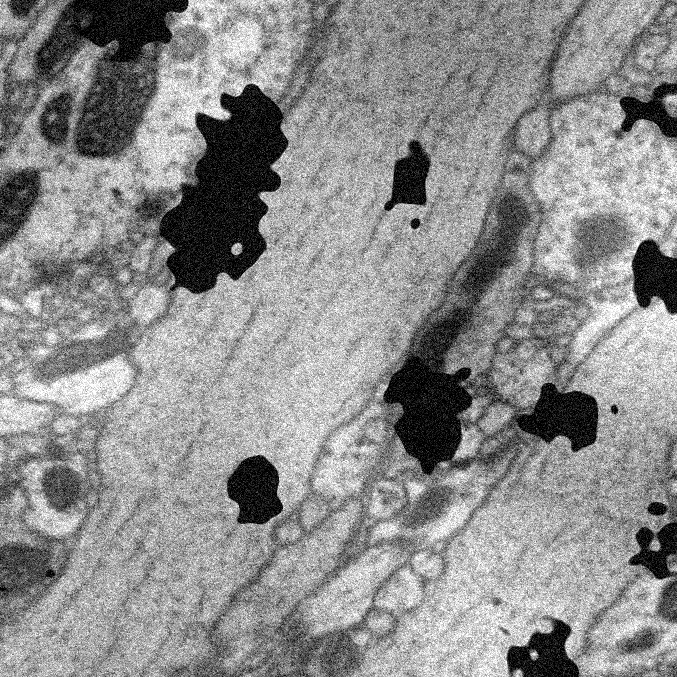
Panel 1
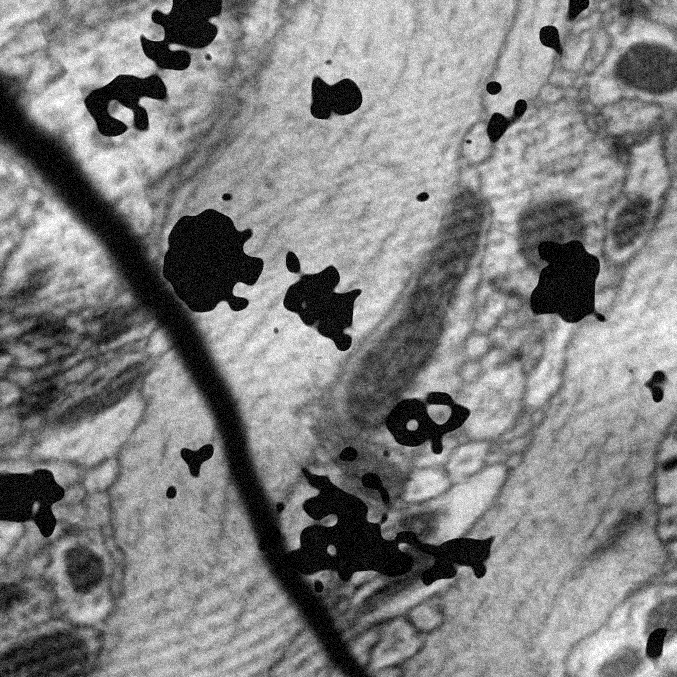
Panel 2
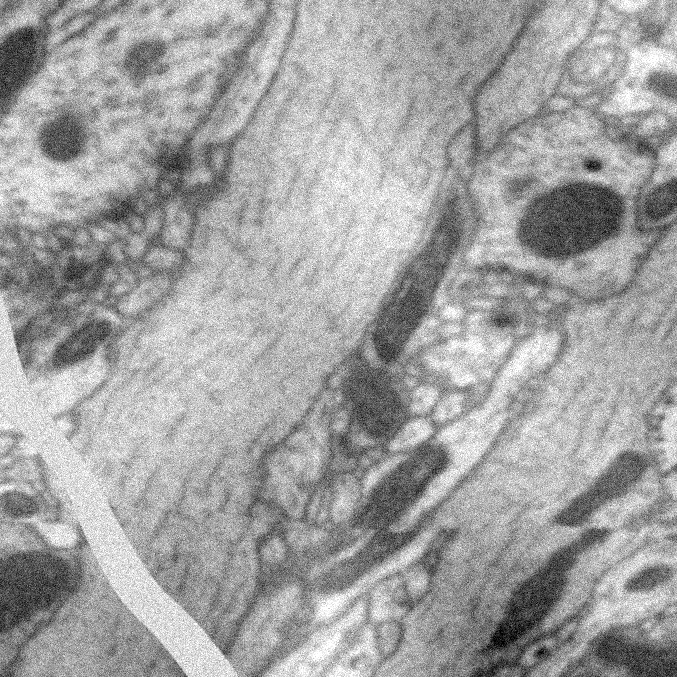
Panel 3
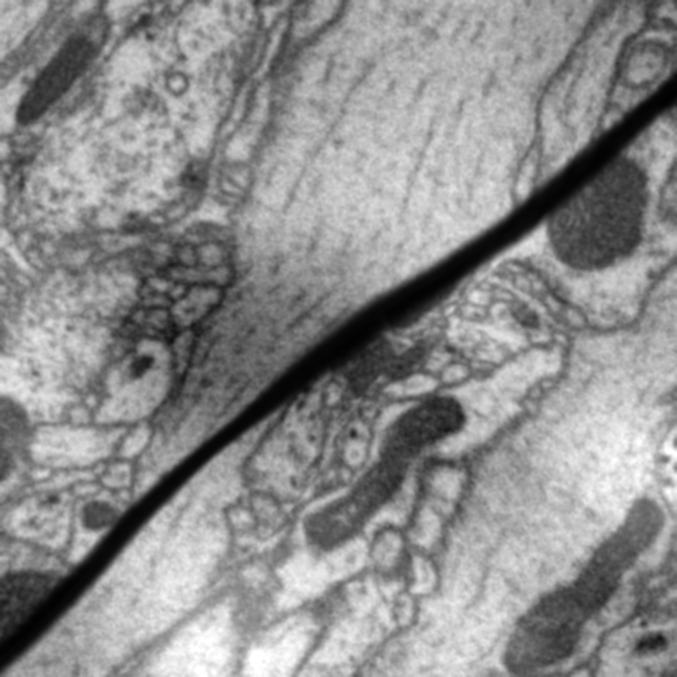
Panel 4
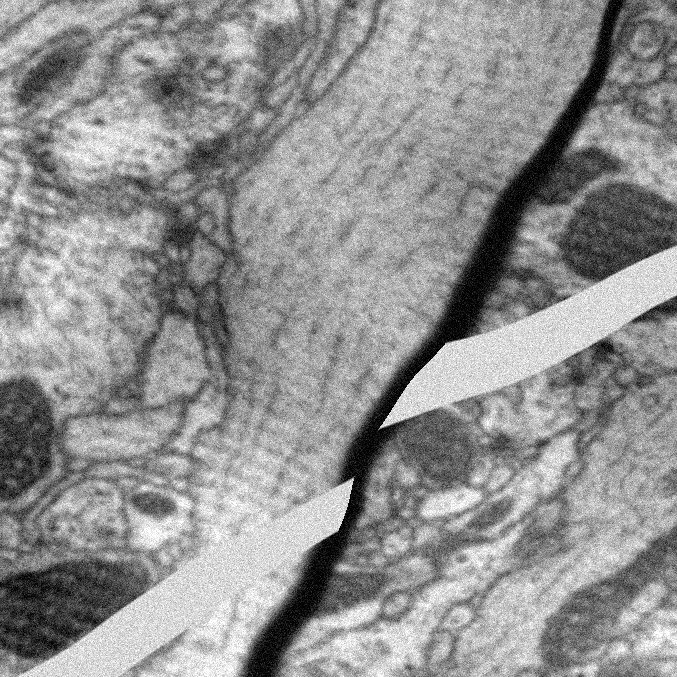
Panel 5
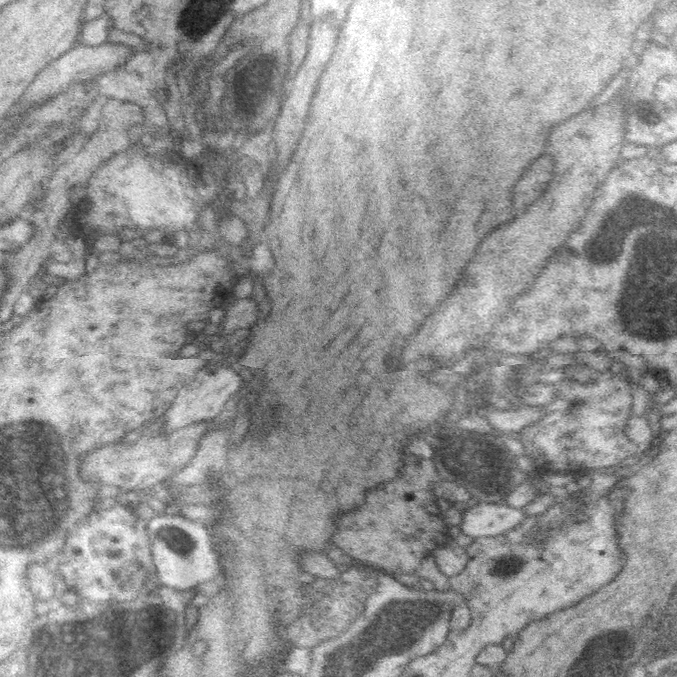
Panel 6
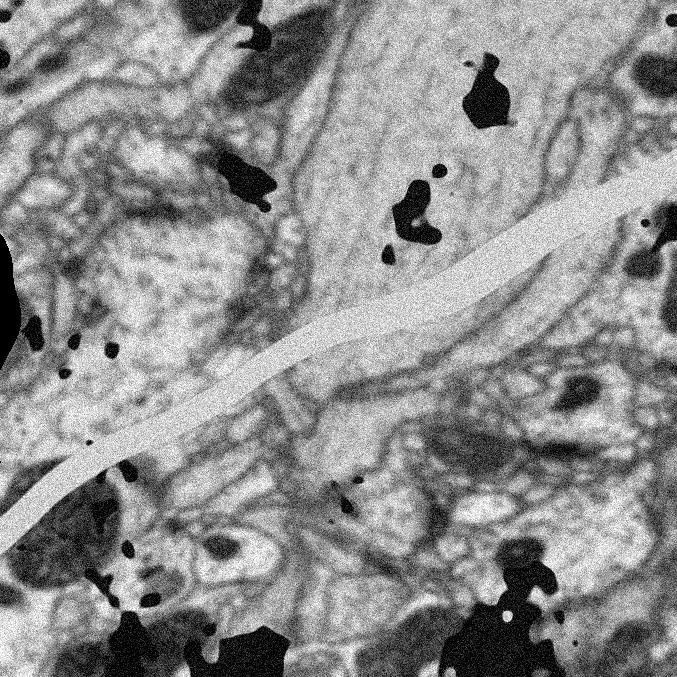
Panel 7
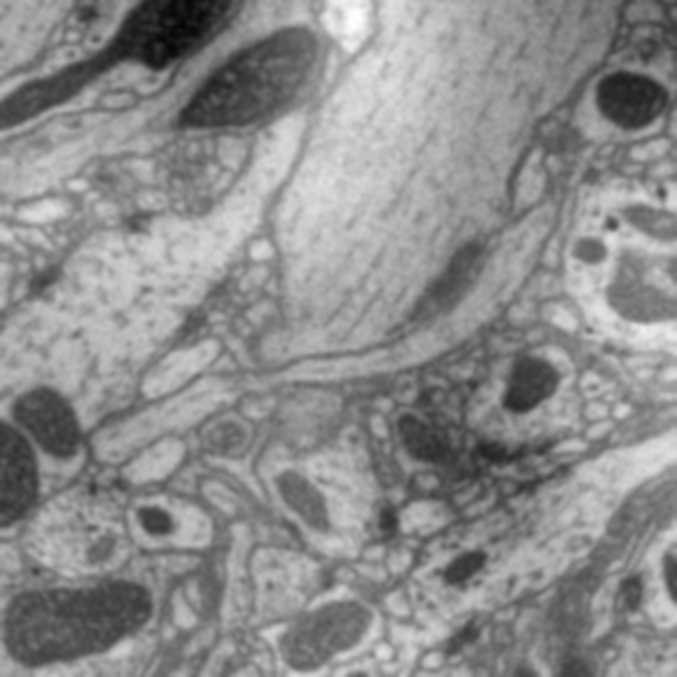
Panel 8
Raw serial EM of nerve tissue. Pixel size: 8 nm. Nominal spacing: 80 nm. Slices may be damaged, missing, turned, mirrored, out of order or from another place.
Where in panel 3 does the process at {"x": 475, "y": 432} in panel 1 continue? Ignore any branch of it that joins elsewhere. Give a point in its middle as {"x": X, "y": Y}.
{"x": 417, "y": 431}

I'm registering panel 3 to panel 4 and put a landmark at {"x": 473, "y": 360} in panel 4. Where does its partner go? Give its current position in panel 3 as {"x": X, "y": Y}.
{"x": 456, "y": 389}

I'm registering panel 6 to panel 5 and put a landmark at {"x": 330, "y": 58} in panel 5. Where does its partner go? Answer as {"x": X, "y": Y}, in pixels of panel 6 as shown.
{"x": 300, "y": 84}

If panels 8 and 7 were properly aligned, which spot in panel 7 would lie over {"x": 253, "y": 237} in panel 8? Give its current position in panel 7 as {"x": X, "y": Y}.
{"x": 286, "y": 219}

